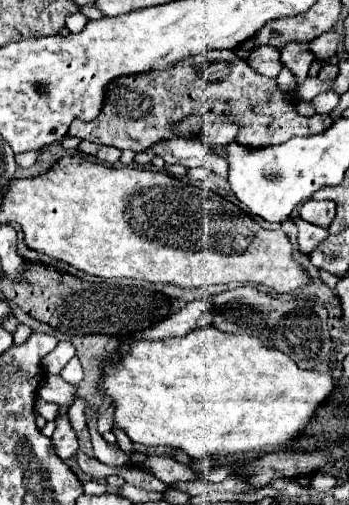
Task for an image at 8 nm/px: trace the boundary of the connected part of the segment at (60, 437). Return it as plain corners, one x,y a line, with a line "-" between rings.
60,415
56,419
56,425
58,427
52,435
52,447
54,447
54,453
58,457
62,457
62,461
66,461
68,457
72,457
78,451
78,439
76,439
76,433
72,431
72,427
64,415

